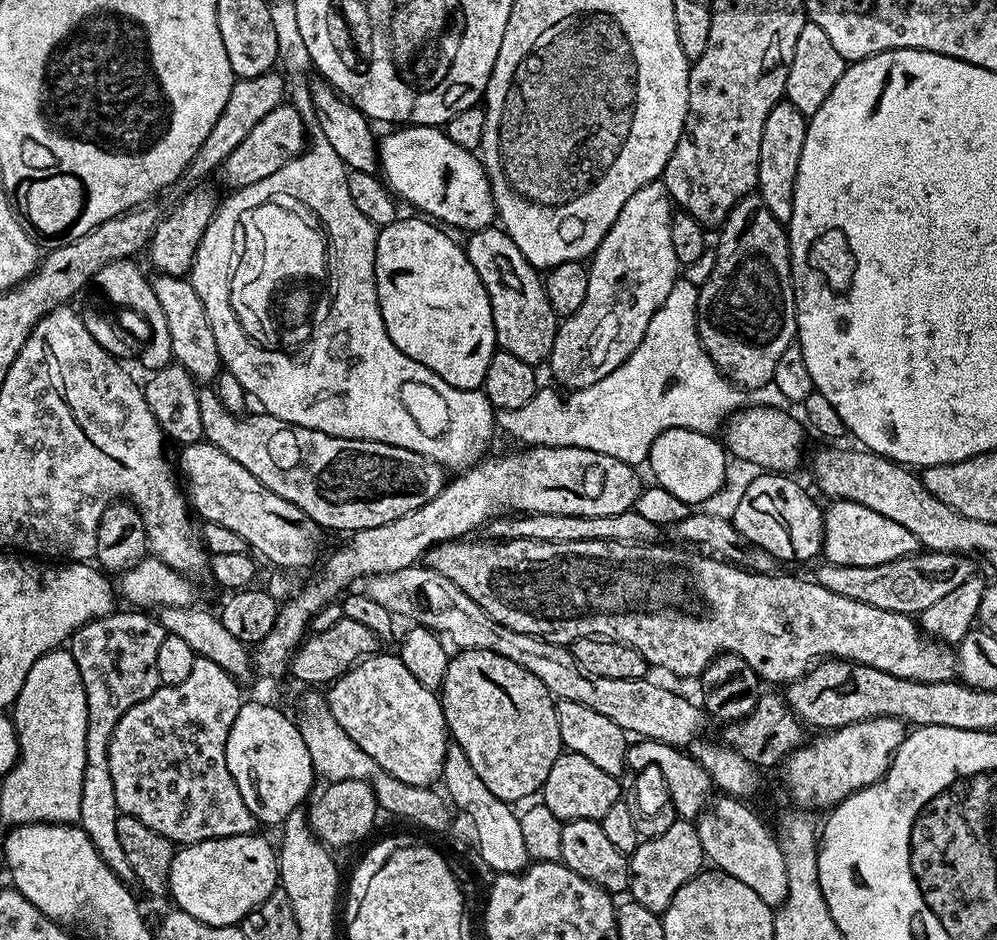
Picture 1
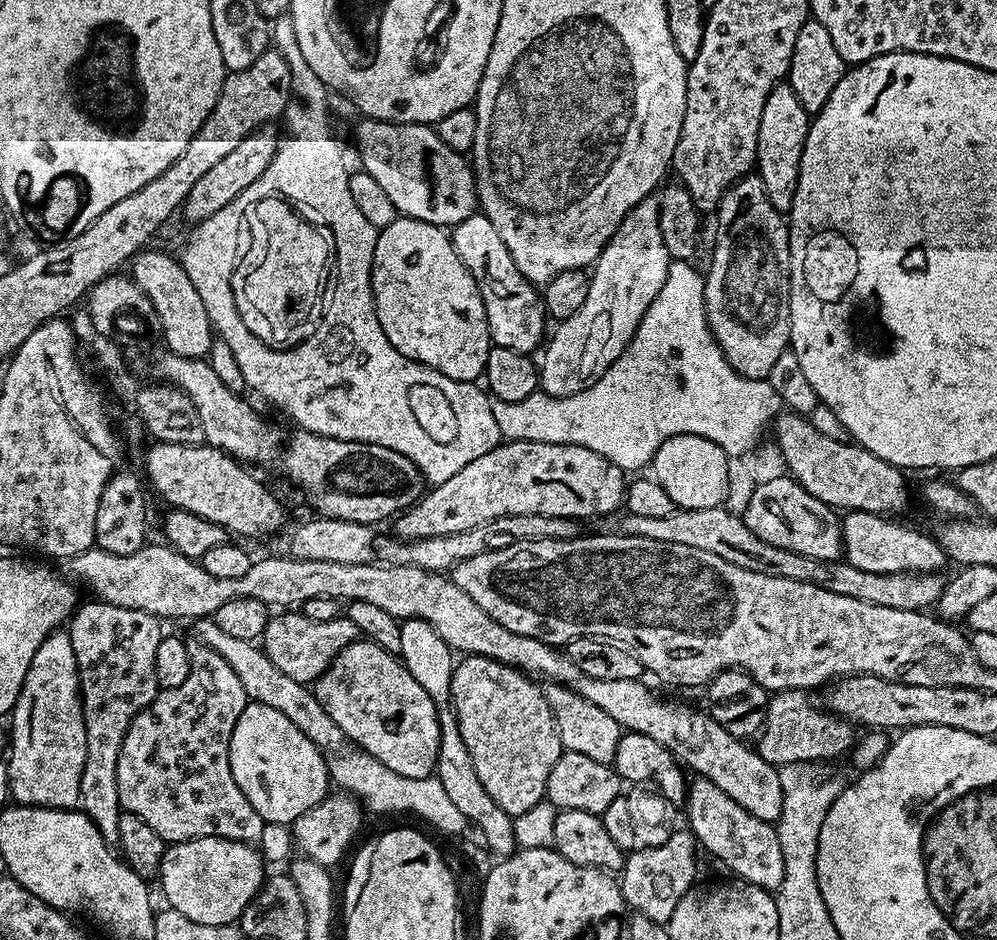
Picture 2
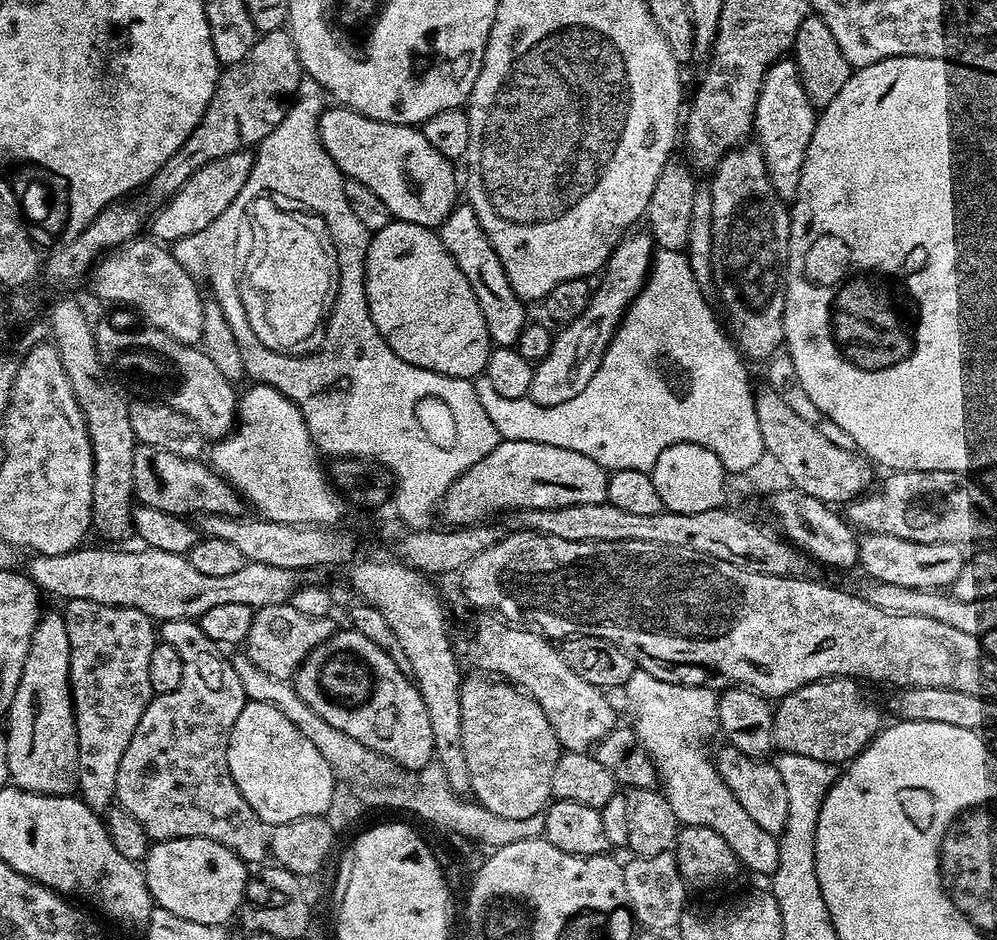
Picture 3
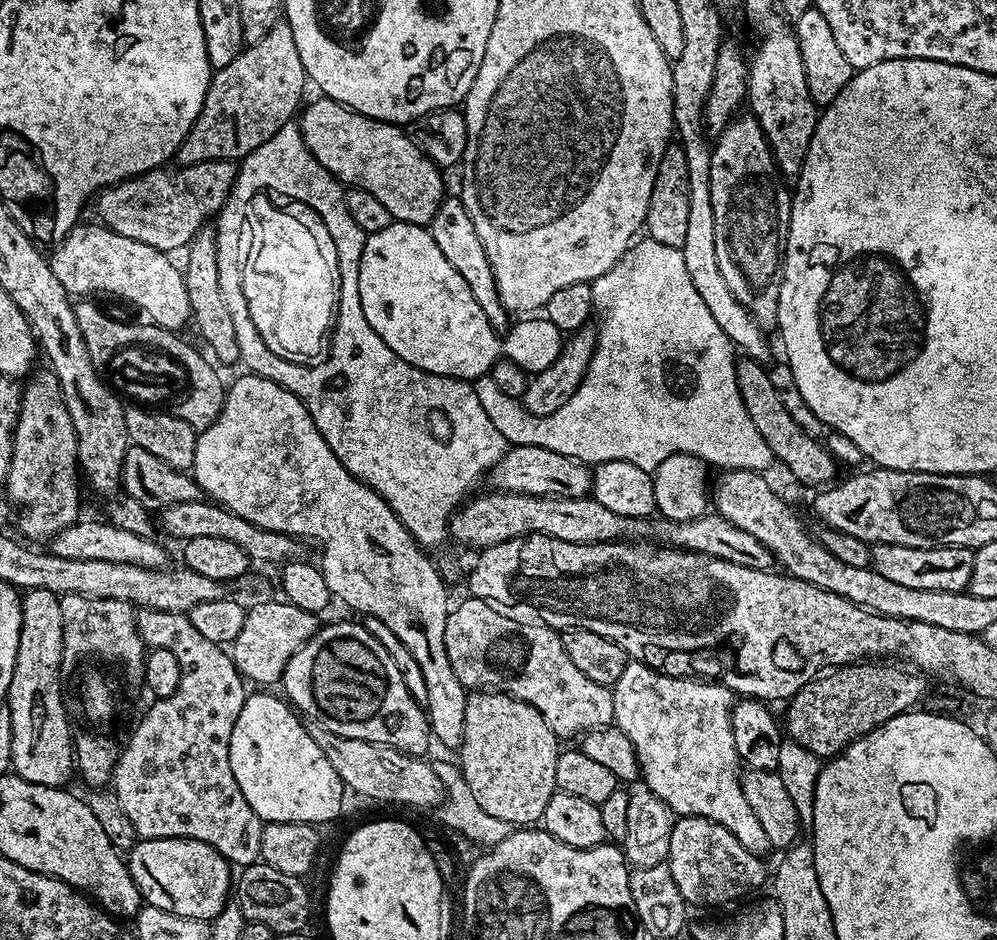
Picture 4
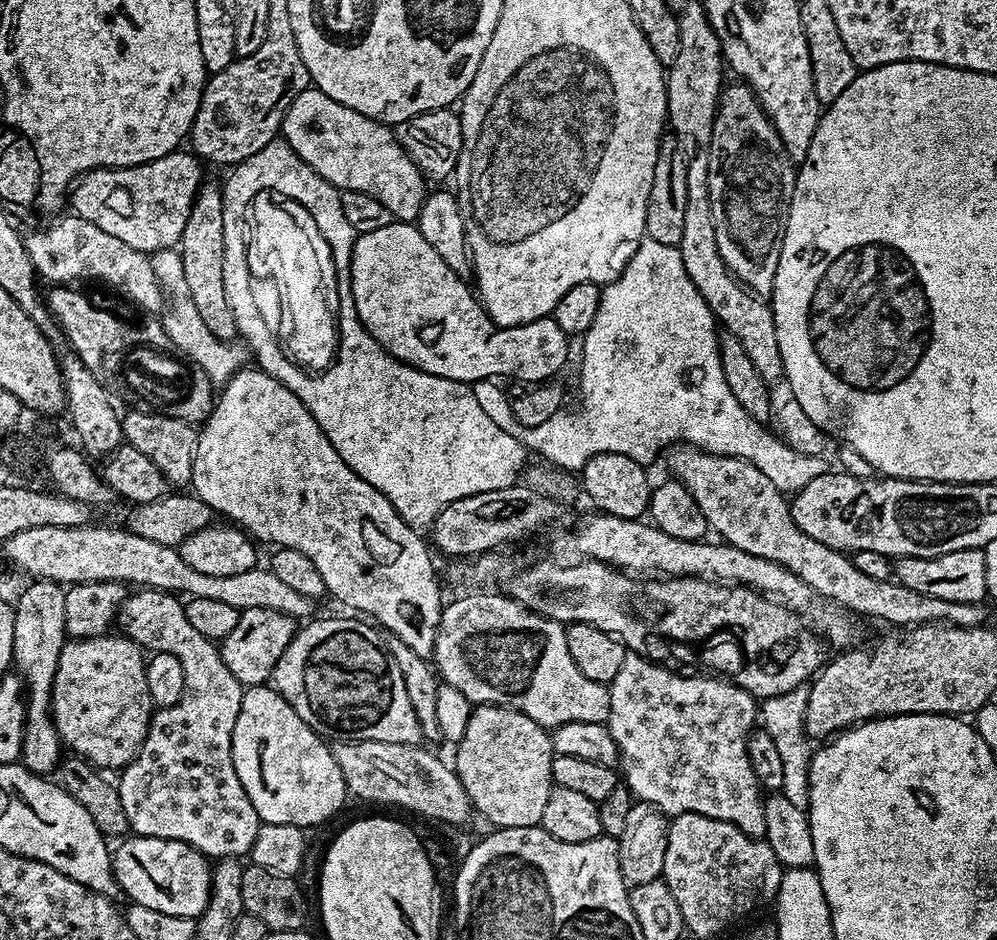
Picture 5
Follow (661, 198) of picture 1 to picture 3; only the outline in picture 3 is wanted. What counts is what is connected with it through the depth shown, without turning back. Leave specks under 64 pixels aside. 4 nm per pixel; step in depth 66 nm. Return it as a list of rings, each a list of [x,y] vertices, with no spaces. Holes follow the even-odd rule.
[[[647,231],[635,232],[625,235],[616,245],[612,257],[602,269],[604,281],[600,288],[598,284],[593,291],[590,306],[586,306],[586,310],[582,310],[582,314],[574,318],[574,322],[563,325],[557,331],[560,333],[553,338],[548,353],[541,358],[540,364],[538,360],[535,365],[536,373],[530,382],[527,397],[538,406],[558,406],[558,402],[570,402],[570,398],[579,394],[586,382],[594,378],[594,370],[598,370],[614,334],[620,329],[625,312],[631,308],[636,295],[647,284],[648,274],[652,270],[654,245]]]

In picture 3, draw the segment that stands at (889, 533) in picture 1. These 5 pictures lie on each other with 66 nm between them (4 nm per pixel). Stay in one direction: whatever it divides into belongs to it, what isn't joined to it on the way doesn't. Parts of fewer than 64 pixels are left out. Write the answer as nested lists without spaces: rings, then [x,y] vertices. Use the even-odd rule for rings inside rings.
[[[870,532],[859,537],[860,562],[869,581],[903,588],[951,589],[962,574],[966,552],[959,544],[946,542],[910,542],[910,538],[894,538],[894,534]]]

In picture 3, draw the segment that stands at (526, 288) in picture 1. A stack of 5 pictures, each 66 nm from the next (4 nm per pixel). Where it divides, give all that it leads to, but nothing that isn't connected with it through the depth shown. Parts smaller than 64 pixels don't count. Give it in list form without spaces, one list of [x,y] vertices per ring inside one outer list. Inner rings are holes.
[[[466,202],[457,203],[449,216],[440,223],[438,235],[445,250],[452,255],[458,270],[462,270],[462,274],[470,282],[474,298],[478,298],[478,306],[486,318],[489,341],[502,348],[519,345],[524,323],[528,320],[527,314],[524,313],[525,301],[521,300],[519,294],[510,286],[510,278],[506,278],[506,270],[494,246],[486,238],[472,207]]]

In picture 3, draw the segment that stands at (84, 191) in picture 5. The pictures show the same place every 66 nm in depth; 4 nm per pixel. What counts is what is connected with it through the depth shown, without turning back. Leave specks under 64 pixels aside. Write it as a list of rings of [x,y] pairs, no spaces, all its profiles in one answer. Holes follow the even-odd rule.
[[[245,150],[226,154],[202,166],[202,170],[190,177],[175,194],[167,197],[168,205],[153,220],[151,217],[151,235],[160,242],[175,242],[190,234],[198,234],[198,230],[206,230],[206,226],[210,226],[210,222],[214,222],[214,218],[218,218],[218,214],[222,214],[222,210],[226,210],[226,206],[238,198],[242,186],[246,186],[253,159],[253,153]]]

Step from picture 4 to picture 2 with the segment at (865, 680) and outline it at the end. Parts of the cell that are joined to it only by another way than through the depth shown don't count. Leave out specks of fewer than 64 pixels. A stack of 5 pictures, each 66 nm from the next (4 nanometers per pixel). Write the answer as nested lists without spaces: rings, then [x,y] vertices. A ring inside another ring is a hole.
[[[787,688],[767,697],[766,723],[755,741],[756,752],[766,762],[781,764],[810,764],[832,762],[835,756],[851,753],[854,747],[853,725],[827,707],[815,704],[802,688]]]

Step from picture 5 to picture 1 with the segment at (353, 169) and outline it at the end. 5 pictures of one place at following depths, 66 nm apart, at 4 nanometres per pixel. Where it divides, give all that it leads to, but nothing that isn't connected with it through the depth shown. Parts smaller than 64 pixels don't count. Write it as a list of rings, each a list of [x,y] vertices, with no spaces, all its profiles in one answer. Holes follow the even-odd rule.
[[[400,126],[389,132],[392,133],[385,140],[381,139],[378,144],[378,168],[393,196],[403,203],[405,200],[406,203],[413,204],[420,211],[417,213],[449,229],[487,228],[497,219],[492,191],[488,185],[488,175],[484,173],[484,166],[480,163],[476,152],[462,150],[462,146],[450,142],[447,131],[436,126]]]

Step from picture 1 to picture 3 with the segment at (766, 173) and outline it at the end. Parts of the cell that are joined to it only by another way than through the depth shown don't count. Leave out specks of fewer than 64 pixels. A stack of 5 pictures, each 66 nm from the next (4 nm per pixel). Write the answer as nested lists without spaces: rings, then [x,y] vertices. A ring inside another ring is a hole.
[[[781,58],[770,65],[762,82],[762,90],[758,94],[752,126],[755,143],[759,144],[762,150],[770,182],[780,200],[791,202],[798,194],[798,182],[802,182],[806,150],[810,146],[817,119],[817,109],[813,108],[810,98],[806,98],[806,90],[800,81],[800,71],[795,59]]]

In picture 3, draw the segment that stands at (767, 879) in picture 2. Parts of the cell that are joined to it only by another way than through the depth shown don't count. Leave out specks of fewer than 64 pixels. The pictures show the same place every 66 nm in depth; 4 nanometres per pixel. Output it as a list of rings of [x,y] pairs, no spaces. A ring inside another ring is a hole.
[[[637,670],[624,683],[622,695],[628,699],[632,716],[636,719],[636,738],[656,765],[659,783],[670,806],[674,806],[677,821],[684,826],[706,826],[722,834],[747,871],[749,868],[752,872],[775,872],[779,839],[762,830],[762,826],[758,826],[758,822],[754,822],[754,818],[742,810],[738,798],[730,794],[730,786],[722,782],[713,757],[707,756],[700,745],[704,736],[717,735],[718,732],[717,693],[712,693],[708,688],[695,688],[692,684],[662,682],[648,672]]]

